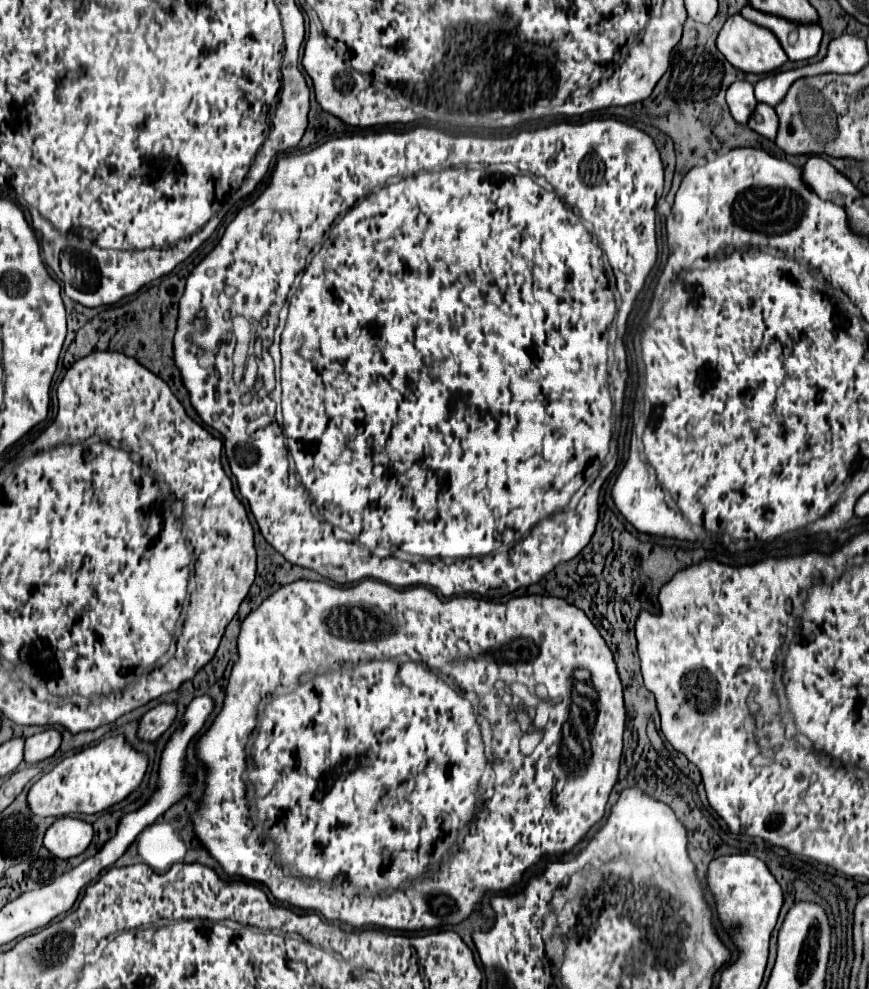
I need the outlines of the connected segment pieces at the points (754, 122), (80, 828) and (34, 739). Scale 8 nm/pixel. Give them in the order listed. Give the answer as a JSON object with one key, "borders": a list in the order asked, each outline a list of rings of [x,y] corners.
{"borders":[[[[758,104],[748,126],[758,132],[760,136],[768,138],[768,140],[774,140],[776,138],[776,128],[778,128],[778,116],[774,112],[772,106],[768,104]]],[[[58,818],[44,836],[44,846],[56,856],[56,858],[74,858],[82,854],[90,842],[92,842],[92,826],[78,818]]],[[[54,728],[30,736],[26,740],[26,748],[24,748],[24,762],[38,764],[38,762],[50,758],[60,748],[60,742],[62,742],[62,734]]]]}

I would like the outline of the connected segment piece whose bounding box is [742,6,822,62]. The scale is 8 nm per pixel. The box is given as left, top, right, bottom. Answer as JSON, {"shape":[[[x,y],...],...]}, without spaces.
{"shape":[[[746,6],[742,16],[756,26],[768,28],[778,38],[780,46],[792,62],[812,60],[820,50],[822,28],[818,24],[794,24],[772,14],[758,12],[752,6]]]}

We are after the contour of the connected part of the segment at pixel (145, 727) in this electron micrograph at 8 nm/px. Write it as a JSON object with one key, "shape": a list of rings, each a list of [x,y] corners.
{"shape":[[[158,704],[156,708],[152,708],[150,712],[146,712],[140,720],[140,728],[138,728],[138,736],[142,740],[156,740],[160,738],[176,720],[178,714],[178,706],[176,704]]]}

